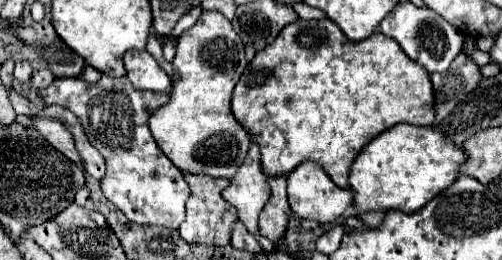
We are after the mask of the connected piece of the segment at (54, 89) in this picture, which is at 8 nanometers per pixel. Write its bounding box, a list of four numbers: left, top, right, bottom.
[39,77,189,229]

